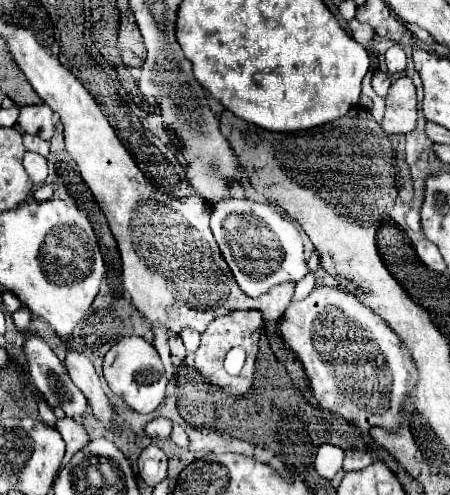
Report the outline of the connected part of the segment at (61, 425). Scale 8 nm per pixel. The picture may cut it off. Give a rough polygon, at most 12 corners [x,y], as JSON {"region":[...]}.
{"region":[[72,418],[58,419],[56,428],[66,443],[60,470],[89,442],[83,426]]}

